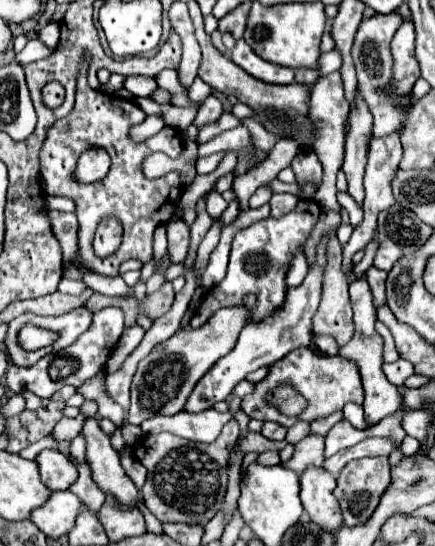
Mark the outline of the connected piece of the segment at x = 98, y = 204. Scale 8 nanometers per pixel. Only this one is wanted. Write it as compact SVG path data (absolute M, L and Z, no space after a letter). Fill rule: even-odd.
M85 71L79 73L77 79L77 101L69 115L55 121L41 147L41 175L45 180L46 191L50 196L65 196L75 201L75 213L79 217L79 265L63 263L65 277L73 279L79 275L83 279L83 267L89 273L97 273L103 277L117 277L119 265L127 259L137 258L143 264L153 255L153 231L157 225L169 221L173 215L179 195L181 195L181 179L179 173L167 173L159 179L147 179L143 173L143 161L151 153L165 153L169 157L179 157L183 149L181 133L173 127L163 127L155 137L149 137L141 143L135 143L129 135L133 125L139 125L145 119L141 107L133 101L119 99L115 95L107 95L89 87ZM91 147L101 147L111 157L111 169L103 181L91 183L89 187L81 187L73 181L73 171L79 155ZM105 215L115 215L123 225L123 243L121 247L109 255L107 259L99 259L93 255L93 233Z

